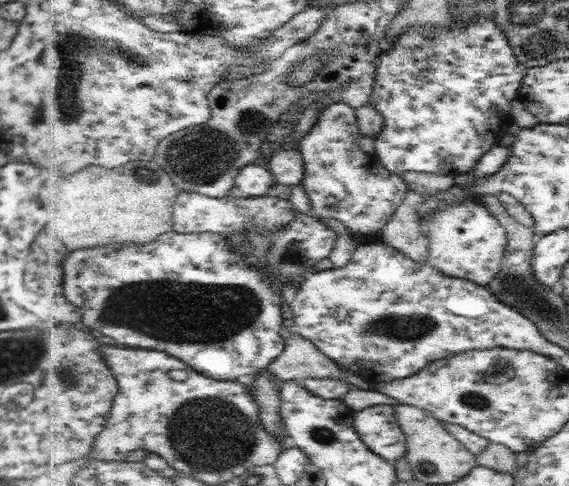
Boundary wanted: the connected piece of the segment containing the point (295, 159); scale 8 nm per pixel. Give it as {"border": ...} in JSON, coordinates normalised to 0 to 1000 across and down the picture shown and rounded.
{"border":[[[527,307],[485,315],[471,342],[487,377],[517,385],[531,381],[540,364],[538,333]]]}

